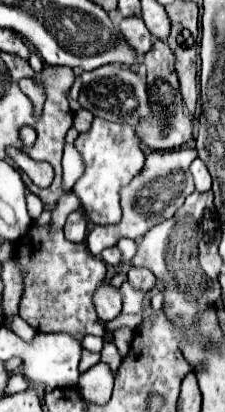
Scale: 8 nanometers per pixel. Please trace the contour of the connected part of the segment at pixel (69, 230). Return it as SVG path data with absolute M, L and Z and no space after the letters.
M72 212L64 224L64 234L66 240L70 242L82 242L84 240L84 232L86 232L86 220L80 212Z

